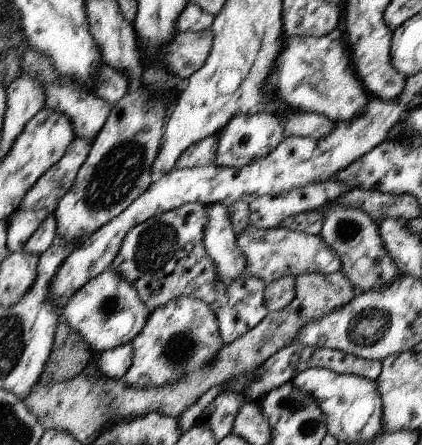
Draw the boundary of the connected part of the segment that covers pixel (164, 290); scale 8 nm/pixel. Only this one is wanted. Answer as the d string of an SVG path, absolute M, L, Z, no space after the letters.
M187 203L169 212L154 216L128 231L116 259L110 266L127 279L138 292L140 301L150 310L164 306L180 296L190 296L214 305L225 288L216 277L216 270L206 253L203 239L208 223L207 208L199 203Z

